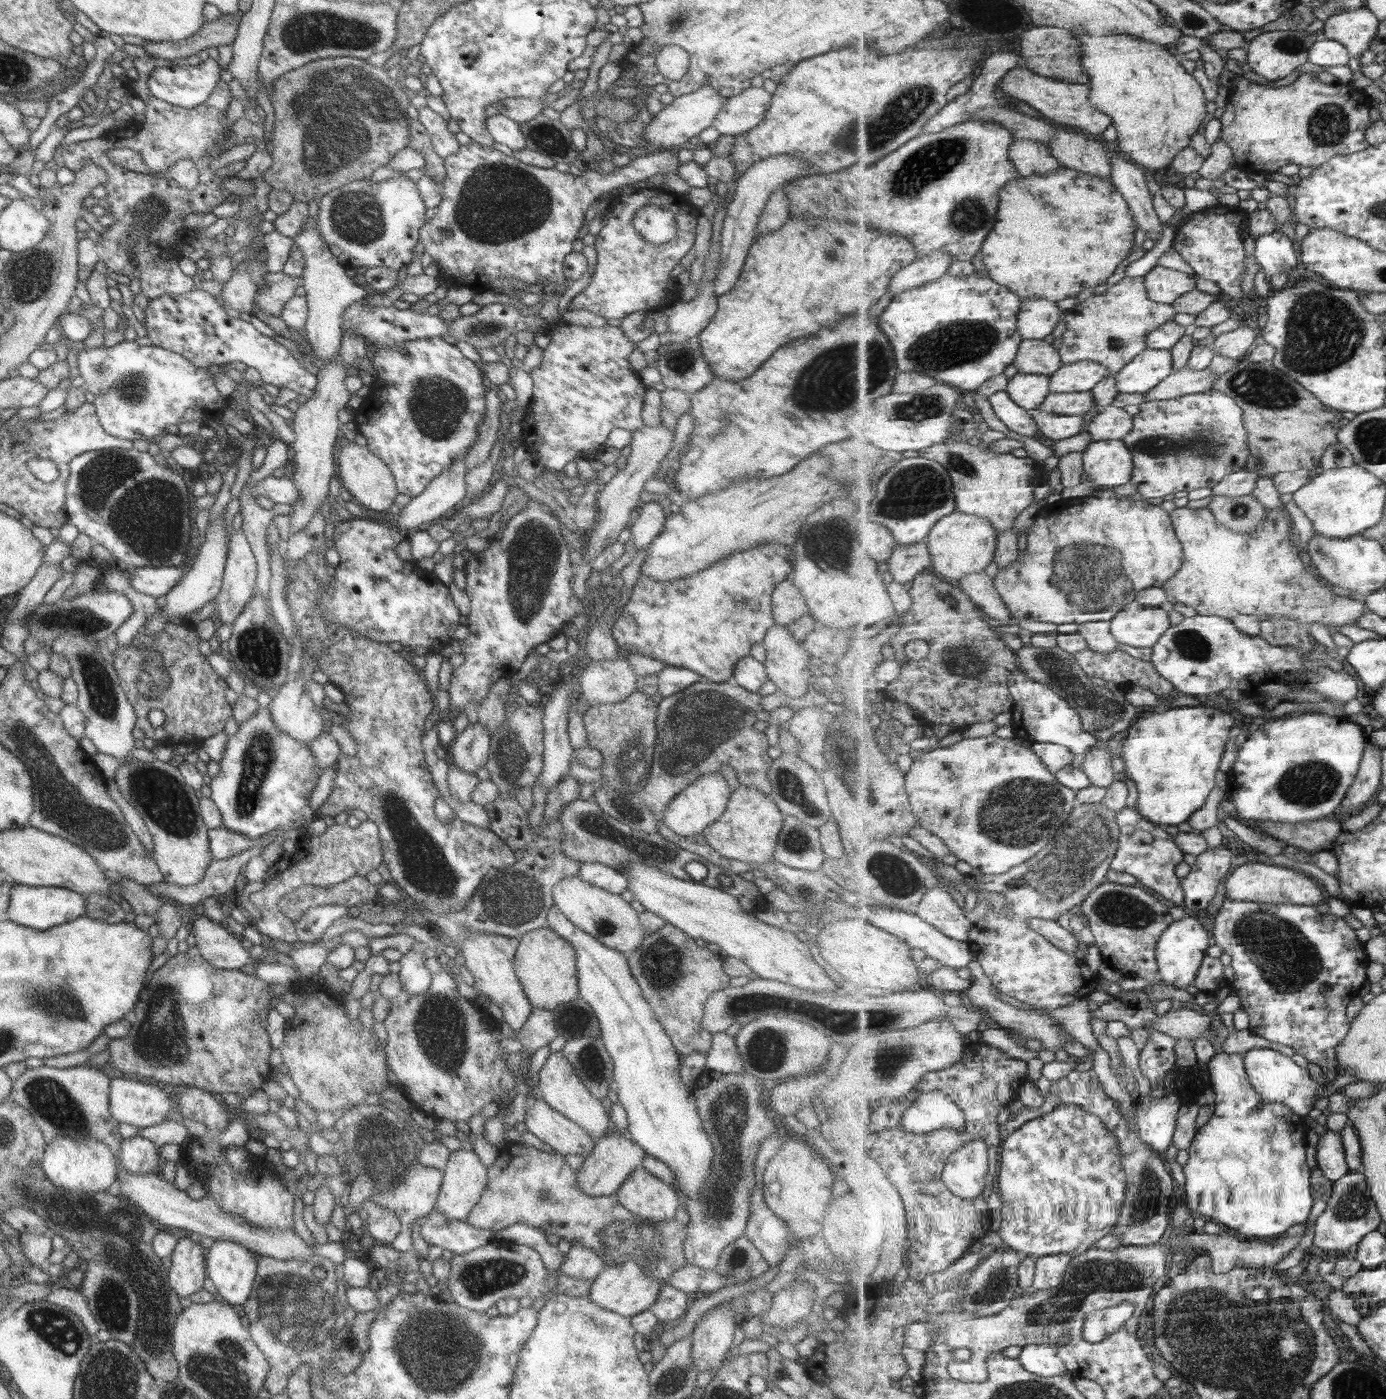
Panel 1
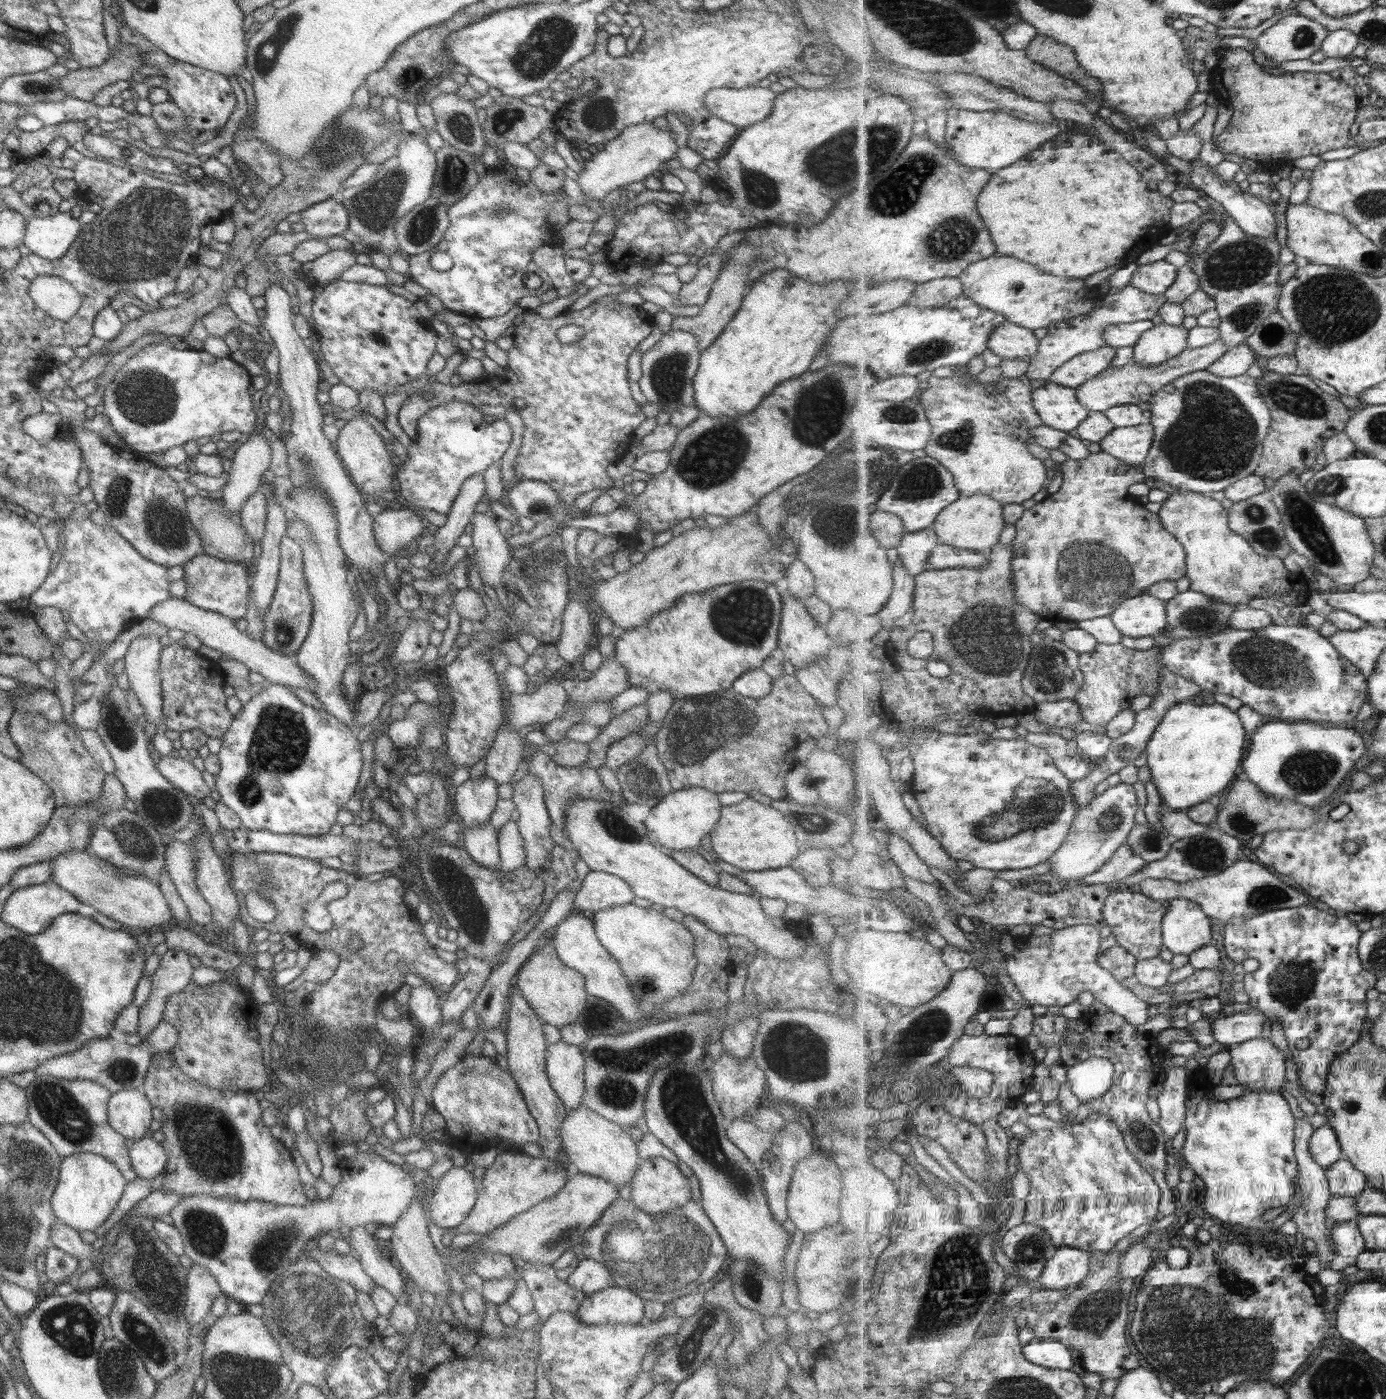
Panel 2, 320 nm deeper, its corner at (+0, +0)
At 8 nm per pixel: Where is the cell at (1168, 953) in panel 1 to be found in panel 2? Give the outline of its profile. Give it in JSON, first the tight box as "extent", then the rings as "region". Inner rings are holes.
{"extent":[1162,900,1213,954],"region":[[[1171,900],[1162,922],[1164,946],[1173,954],[1193,954],[1213,942],[1211,917],[1199,903]]]}

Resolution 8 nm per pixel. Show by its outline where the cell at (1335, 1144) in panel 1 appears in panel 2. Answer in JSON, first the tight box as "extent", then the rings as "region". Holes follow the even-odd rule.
{"extent":[1310,1123,1346,1169],"region":[[[1327,1123],[1315,1130],[1310,1141],[1310,1152],[1313,1160],[1326,1169],[1346,1157],[1337,1133]]]}

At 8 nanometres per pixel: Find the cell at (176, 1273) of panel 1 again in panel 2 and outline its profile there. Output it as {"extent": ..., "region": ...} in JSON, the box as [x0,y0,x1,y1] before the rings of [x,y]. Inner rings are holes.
{"extent":[182,1264,219,1327],"region":[[[193,1264],[187,1269],[182,1317],[189,1327],[206,1320],[211,1303],[219,1293],[216,1280],[202,1266]]]}

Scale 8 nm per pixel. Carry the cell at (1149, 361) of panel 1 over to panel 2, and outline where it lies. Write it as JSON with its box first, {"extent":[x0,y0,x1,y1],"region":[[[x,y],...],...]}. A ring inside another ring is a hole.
{"extent":[1134,323,1190,365],"region":[[[1160,323],[1145,331],[1134,346],[1134,360],[1142,365],[1163,364],[1189,346],[1190,330],[1183,325]]]}

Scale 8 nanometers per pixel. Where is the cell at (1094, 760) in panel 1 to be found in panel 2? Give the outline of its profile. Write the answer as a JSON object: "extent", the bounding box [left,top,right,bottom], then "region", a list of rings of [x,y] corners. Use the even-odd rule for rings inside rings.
{"extent":[1074,644,1162,726],"region":[[[1098,644],[1097,649],[1089,654],[1081,654],[1080,668],[1085,674],[1085,684],[1077,692],[1074,701],[1081,707],[1086,722],[1107,726],[1121,710],[1131,706],[1136,696],[1146,695],[1154,698],[1161,688],[1162,648],[1155,646],[1152,650],[1133,650],[1120,644]]]}

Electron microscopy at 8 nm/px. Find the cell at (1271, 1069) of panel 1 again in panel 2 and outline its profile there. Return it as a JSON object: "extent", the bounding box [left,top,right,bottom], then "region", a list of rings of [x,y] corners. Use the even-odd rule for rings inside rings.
{"extent":[1229,1038,1285,1092],"region":[[[1254,1038],[1229,1049],[1235,1078],[1250,1090],[1277,1092],[1285,1084],[1285,1056],[1270,1039]]]}

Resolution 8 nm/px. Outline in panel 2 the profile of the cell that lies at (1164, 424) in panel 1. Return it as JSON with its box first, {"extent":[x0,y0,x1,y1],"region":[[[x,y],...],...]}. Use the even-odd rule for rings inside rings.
{"extent":[1143,369,1273,495],"region":[[[1209,369],[1186,374],[1163,387],[1149,400],[1155,438],[1143,467],[1147,477],[1162,480],[1181,491],[1210,495],[1225,491],[1228,486],[1255,472],[1264,453],[1264,441],[1273,424],[1271,410],[1263,398],[1259,378],[1247,374],[1222,377]]]}

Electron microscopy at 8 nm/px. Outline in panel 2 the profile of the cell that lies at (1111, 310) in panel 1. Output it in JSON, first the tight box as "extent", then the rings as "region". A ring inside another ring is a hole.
{"extent":[1027,284,1168,381],"region":[[[1128,284],[1119,292],[1102,297],[1099,305],[1089,314],[1080,314],[1078,317],[1061,322],[1055,322],[1048,326],[1048,333],[1039,339],[1039,350],[1030,358],[1030,367],[1027,376],[1033,380],[1049,381],[1054,372],[1069,362],[1075,356],[1087,351],[1097,350],[1108,345],[1104,339],[1104,330],[1112,324],[1139,322],[1140,320],[1153,320],[1160,314],[1160,308],[1168,301],[1165,294],[1149,294],[1139,290],[1139,287]]]}

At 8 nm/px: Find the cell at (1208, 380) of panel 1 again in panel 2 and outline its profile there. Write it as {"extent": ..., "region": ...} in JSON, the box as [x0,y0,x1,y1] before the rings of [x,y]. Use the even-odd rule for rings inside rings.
{"extent":[1208,345,1256,377],"region":[[[1248,345],[1230,348],[1221,358],[1218,358],[1208,369],[1213,374],[1222,377],[1243,376],[1255,364],[1256,352]]]}

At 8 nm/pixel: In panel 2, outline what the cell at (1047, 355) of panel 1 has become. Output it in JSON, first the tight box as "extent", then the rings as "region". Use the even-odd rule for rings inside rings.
{"extent":[988,321,1039,360],"region":[[[1005,321],[991,333],[988,348],[1001,359],[1030,360],[1039,350],[1039,338],[1033,330]]]}

